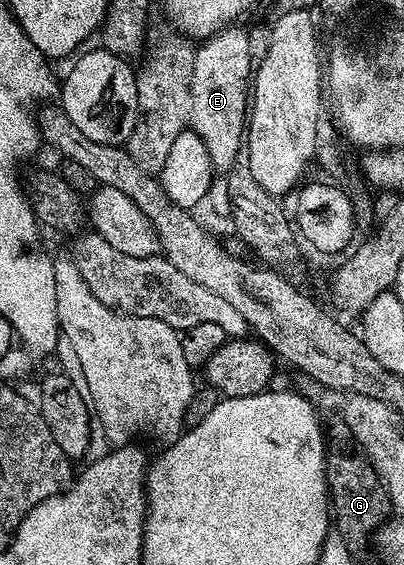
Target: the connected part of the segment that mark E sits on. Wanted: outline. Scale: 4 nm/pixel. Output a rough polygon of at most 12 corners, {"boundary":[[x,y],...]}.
{"boundary":[[227,26],[195,51],[189,127],[215,171],[245,149],[253,58]]}

